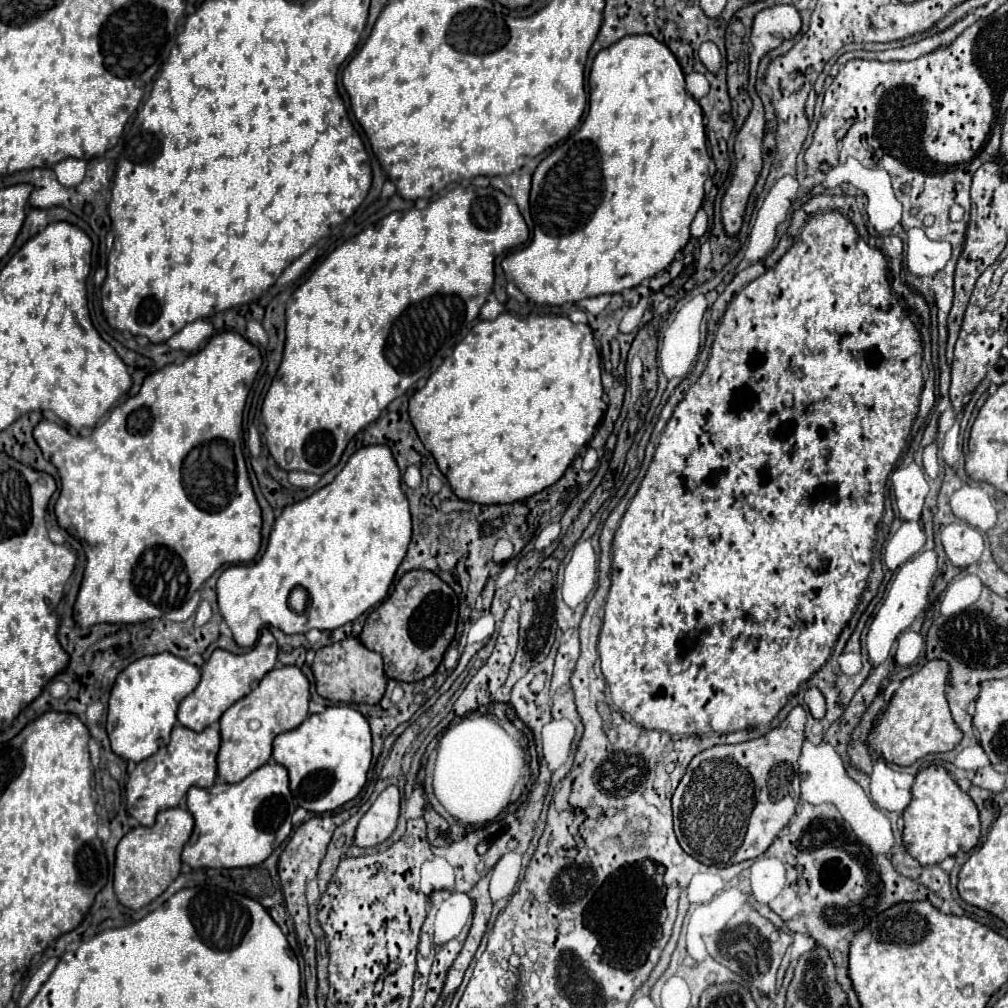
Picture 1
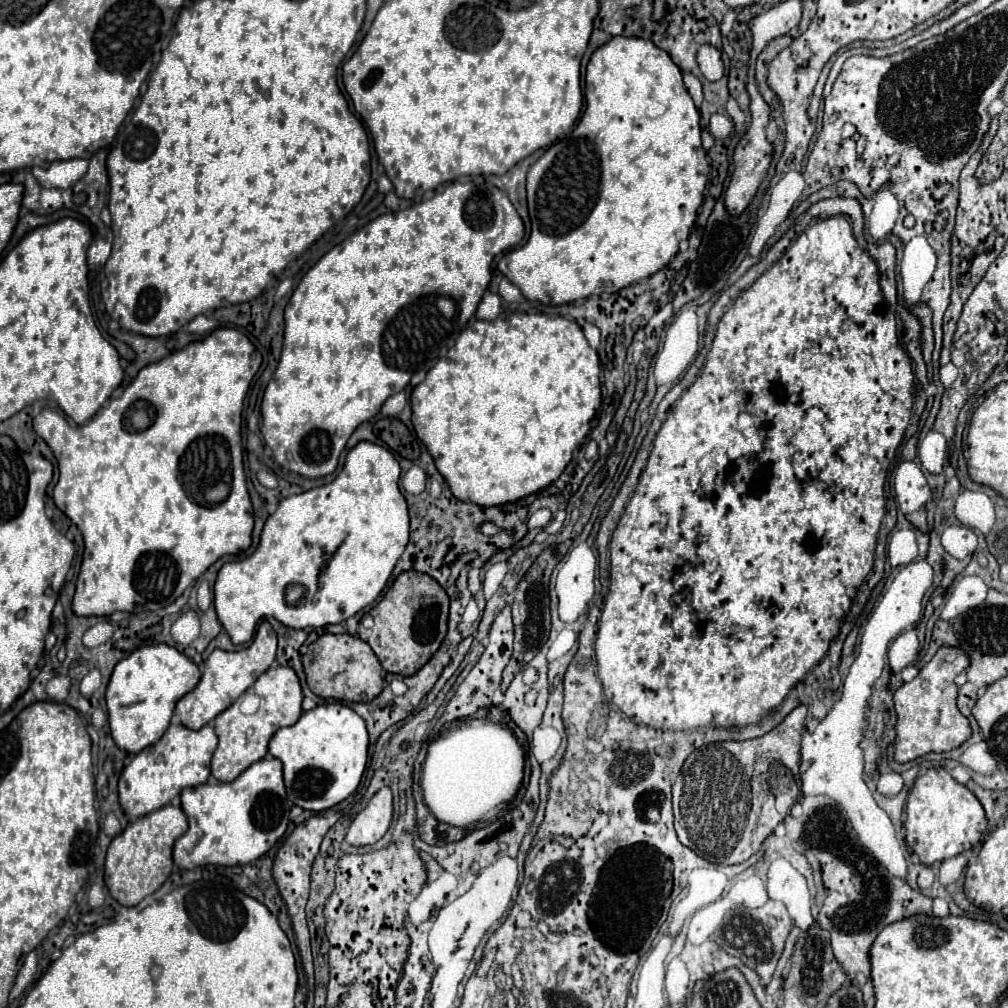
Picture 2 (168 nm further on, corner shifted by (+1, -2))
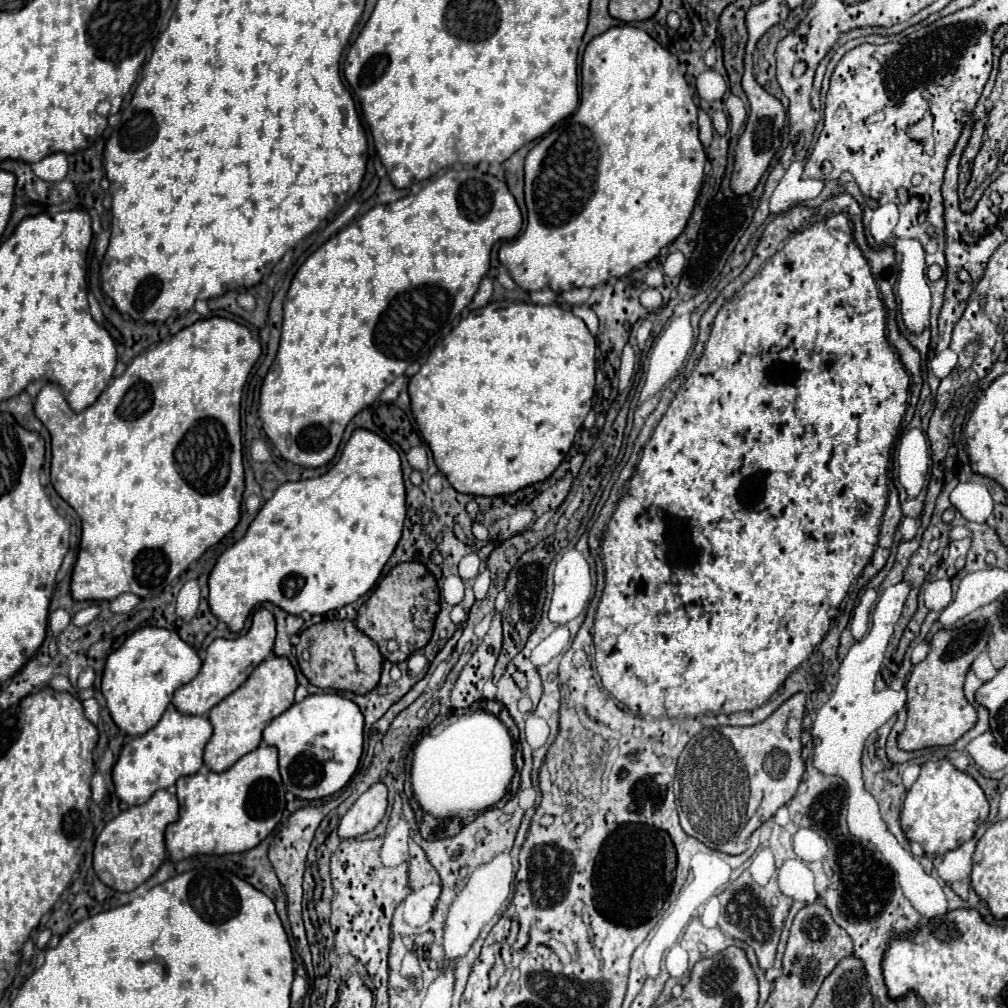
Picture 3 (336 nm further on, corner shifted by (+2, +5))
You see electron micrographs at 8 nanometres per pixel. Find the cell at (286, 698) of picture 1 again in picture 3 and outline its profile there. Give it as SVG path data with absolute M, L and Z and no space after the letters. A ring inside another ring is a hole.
M269 656L251 672L251 676L225 700L221 700L209 712L209 722L213 726L213 734L203 750L205 766L213 772L223 772L243 756L243 752L251 752L261 742L263 728L279 714L291 708L293 694L297 688L297 678L291 662L283 656Z

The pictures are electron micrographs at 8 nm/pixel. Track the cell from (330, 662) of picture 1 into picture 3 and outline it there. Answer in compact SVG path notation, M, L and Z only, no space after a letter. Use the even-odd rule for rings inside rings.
M333 618L313 624L311 628L301 632L299 644L295 648L301 672L307 676L311 684L319 688L367 694L379 682L381 664L383 664L379 646L367 634L363 634L351 620Z

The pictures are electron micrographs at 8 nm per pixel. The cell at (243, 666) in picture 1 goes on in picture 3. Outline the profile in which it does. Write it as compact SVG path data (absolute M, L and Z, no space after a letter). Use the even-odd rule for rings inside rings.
M267 608L255 610L253 622L251 622L251 628L247 630L247 634L243 634L239 638L233 638L233 640L217 638L209 644L207 656L203 660L203 666L201 666L199 674L189 684L181 686L175 692L173 706L181 714L207 714L225 696L235 692L249 678L249 674L257 668L257 664L263 662L271 654L275 638L276 620L273 618L273 614Z

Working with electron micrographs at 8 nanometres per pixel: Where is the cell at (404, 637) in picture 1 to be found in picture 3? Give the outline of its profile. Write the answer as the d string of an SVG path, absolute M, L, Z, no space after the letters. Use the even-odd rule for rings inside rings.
M401 562L389 570L389 574L373 590L369 600L359 608L355 624L361 632L365 632L371 640L375 640L379 644L383 658L397 664L397 662L407 660L415 650L423 648L429 642L431 632L433 632L433 622L439 612L439 600L441 598L439 598L439 586L437 586L435 576L421 562Z

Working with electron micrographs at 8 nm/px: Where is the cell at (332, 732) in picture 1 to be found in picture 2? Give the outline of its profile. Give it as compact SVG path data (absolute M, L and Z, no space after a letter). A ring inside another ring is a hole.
M324 703L302 713L296 725L282 727L270 739L270 753L284 765L288 799L308 811L324 811L350 797L368 763L368 731L364 719L342 703Z

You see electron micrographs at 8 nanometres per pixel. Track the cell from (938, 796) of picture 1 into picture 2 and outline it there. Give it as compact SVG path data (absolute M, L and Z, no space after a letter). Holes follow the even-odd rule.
M942 767L922 773L908 795L906 805L906 843L918 855L920 863L932 865L972 849L986 831L986 817L980 801Z

